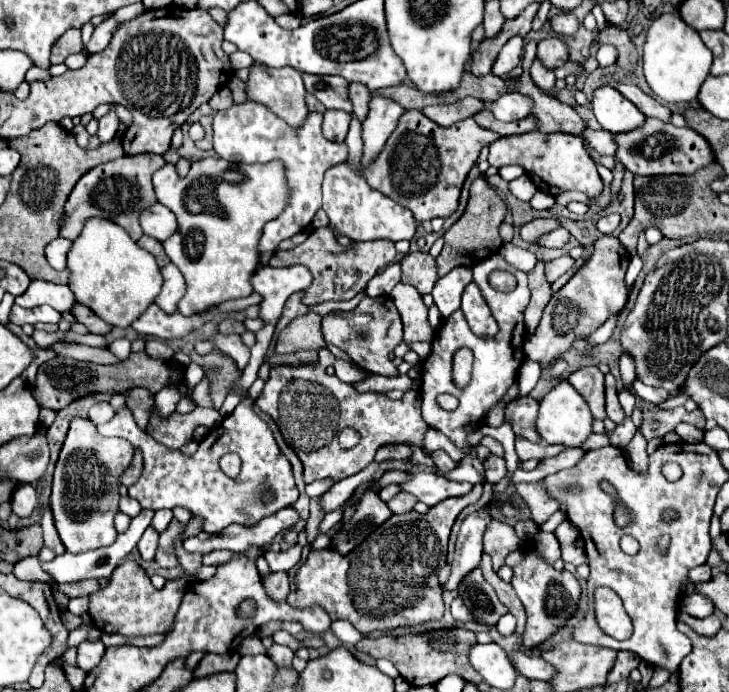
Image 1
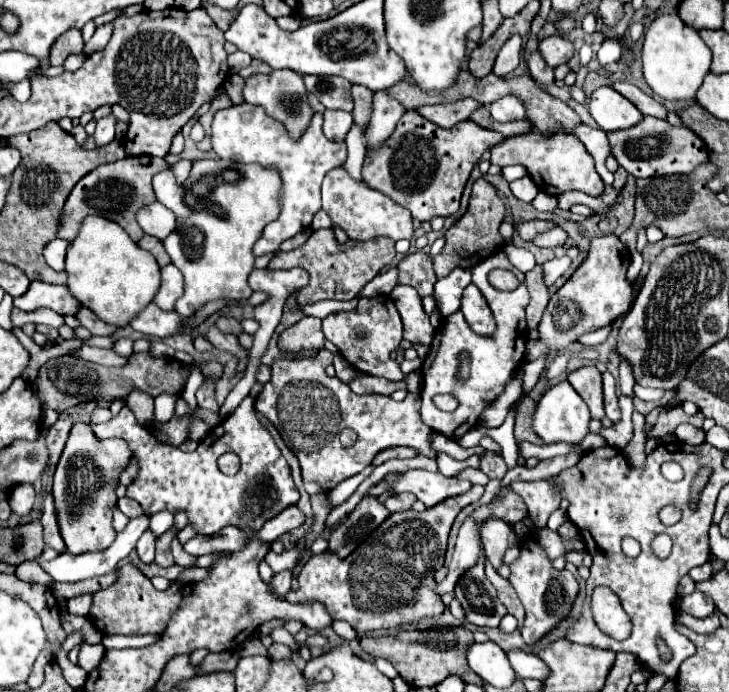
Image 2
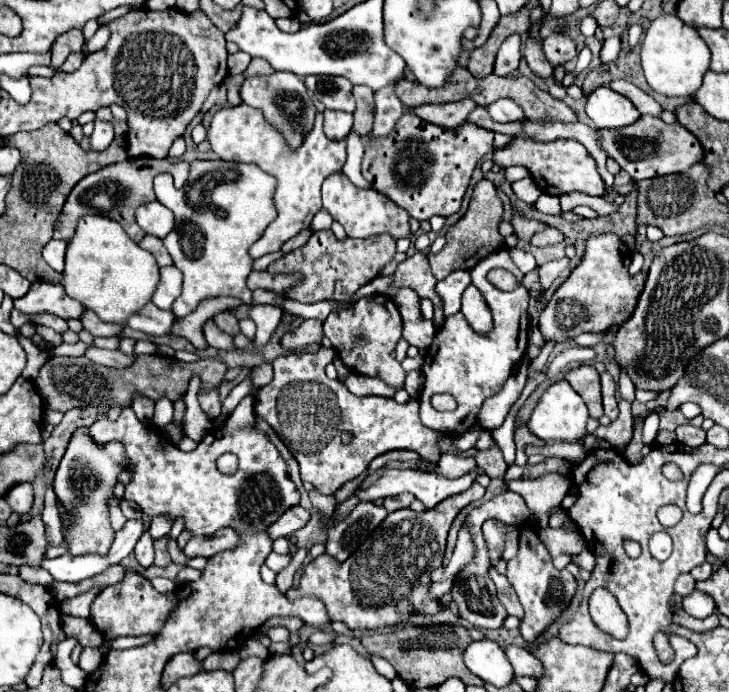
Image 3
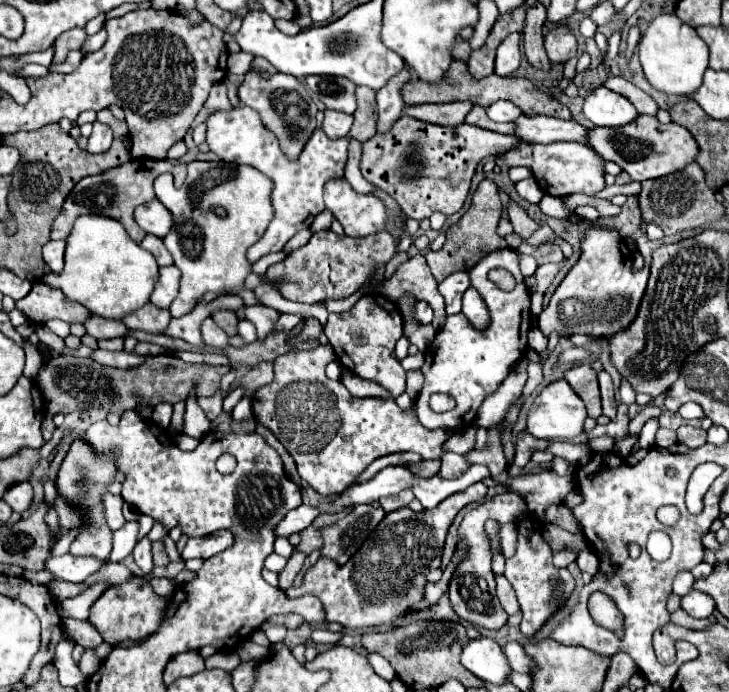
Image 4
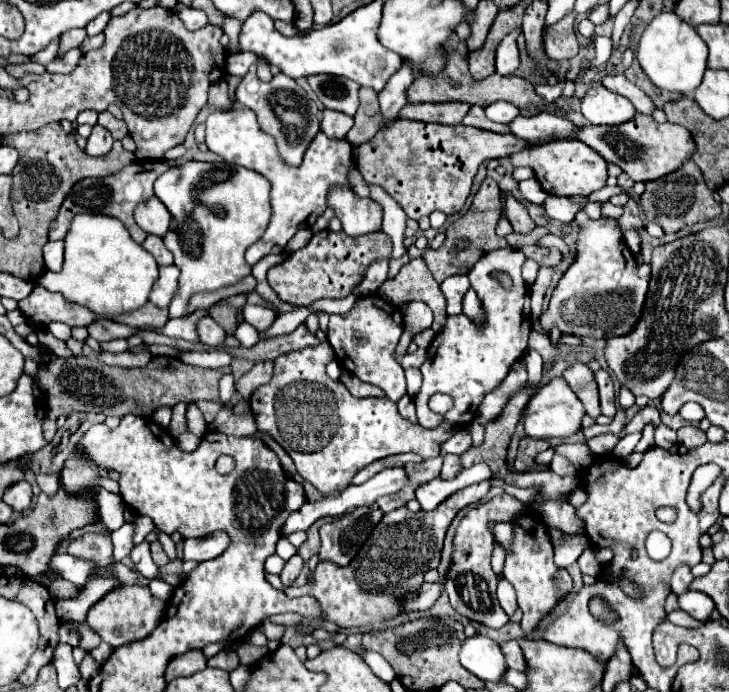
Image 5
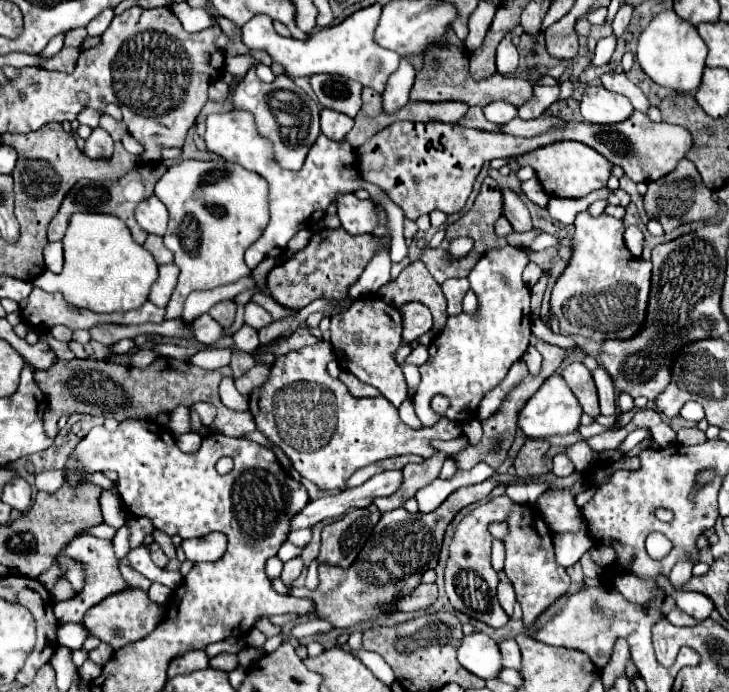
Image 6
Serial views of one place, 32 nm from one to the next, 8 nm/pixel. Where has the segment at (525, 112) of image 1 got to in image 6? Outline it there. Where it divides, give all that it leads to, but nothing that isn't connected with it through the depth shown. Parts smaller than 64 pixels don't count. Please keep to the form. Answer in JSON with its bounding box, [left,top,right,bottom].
[484,102,518,124]

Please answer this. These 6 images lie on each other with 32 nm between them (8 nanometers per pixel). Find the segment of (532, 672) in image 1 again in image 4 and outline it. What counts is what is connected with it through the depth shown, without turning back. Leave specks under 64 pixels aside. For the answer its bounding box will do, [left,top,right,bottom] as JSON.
[502,642,536,676]

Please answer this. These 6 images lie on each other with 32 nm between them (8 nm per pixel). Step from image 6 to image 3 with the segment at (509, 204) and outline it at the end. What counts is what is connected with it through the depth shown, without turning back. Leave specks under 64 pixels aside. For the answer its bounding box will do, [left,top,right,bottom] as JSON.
[512,216,546,240]

